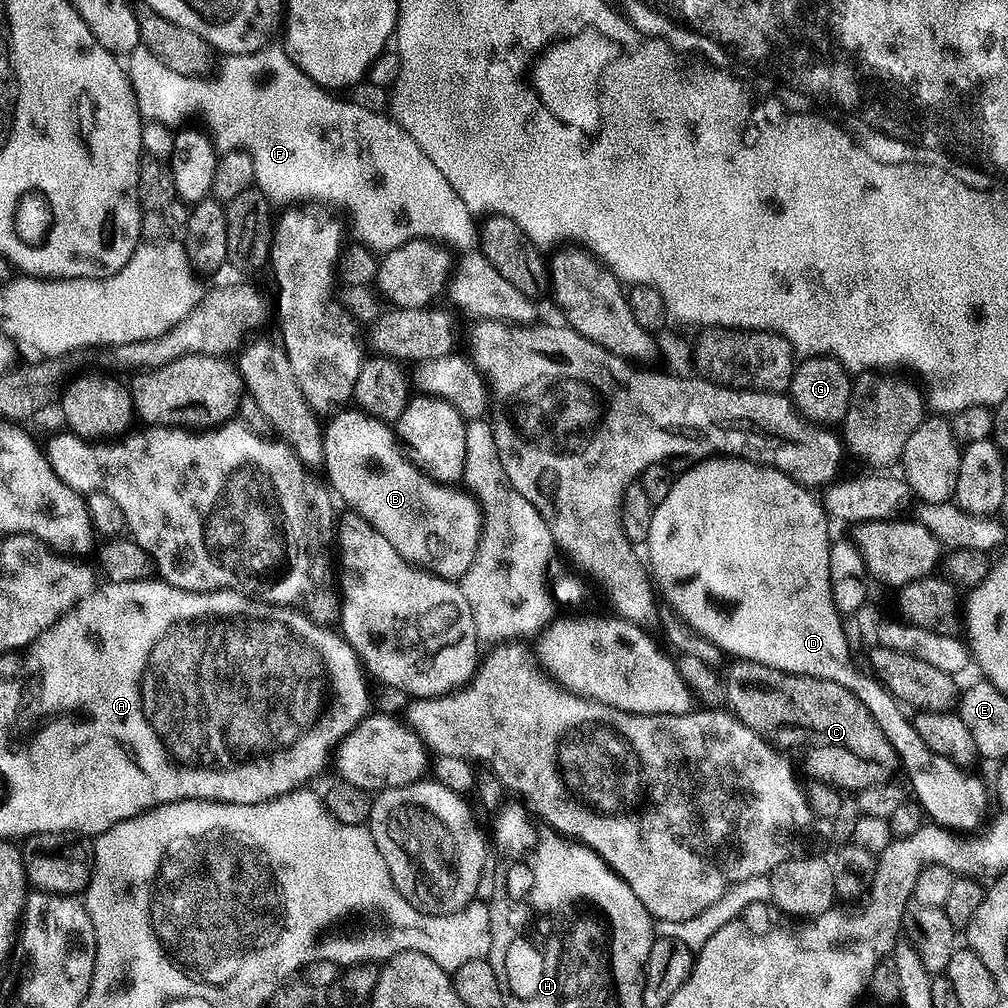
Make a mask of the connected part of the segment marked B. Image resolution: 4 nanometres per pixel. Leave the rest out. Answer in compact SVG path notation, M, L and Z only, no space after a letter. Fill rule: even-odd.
M341 410L323 425L324 430L324 467L323 475L328 475L327 483L337 497L348 503L347 507L366 518L404 560L433 572L444 580L459 581L470 570L474 554L480 541L480 507L467 491L440 484L431 480L408 459L396 433L383 420L367 416L359 410Z

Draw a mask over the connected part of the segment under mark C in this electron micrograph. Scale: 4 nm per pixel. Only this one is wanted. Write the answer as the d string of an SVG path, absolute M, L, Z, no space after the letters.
M736 660L729 663L726 672L727 707L736 719L742 721L750 730L754 730L767 740L773 748L787 754L801 769L805 768L813 780L821 780L833 788L847 790L852 794L866 786L887 784L898 772L898 757L886 734L878 730L878 722L866 710L864 701L846 686L838 686L838 682L830 682L822 678L810 678L802 674L790 674L782 670L774 670L770 666L755 664L749 660Z

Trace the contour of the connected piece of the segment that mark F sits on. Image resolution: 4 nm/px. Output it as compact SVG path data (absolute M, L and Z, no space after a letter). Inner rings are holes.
M143 46L126 57L126 71L138 110L145 121L180 126L187 116L201 116L206 135L217 153L245 152L254 162L255 187L273 205L300 206L304 200L333 204L348 211L355 239L377 254L383 254L411 240L431 240L455 250L472 250L480 243L477 217L466 210L454 186L438 171L438 166L422 154L418 142L398 126L391 115L356 108L280 108L280 46L259 48L241 56L225 55L216 76L174 73L158 62Z

